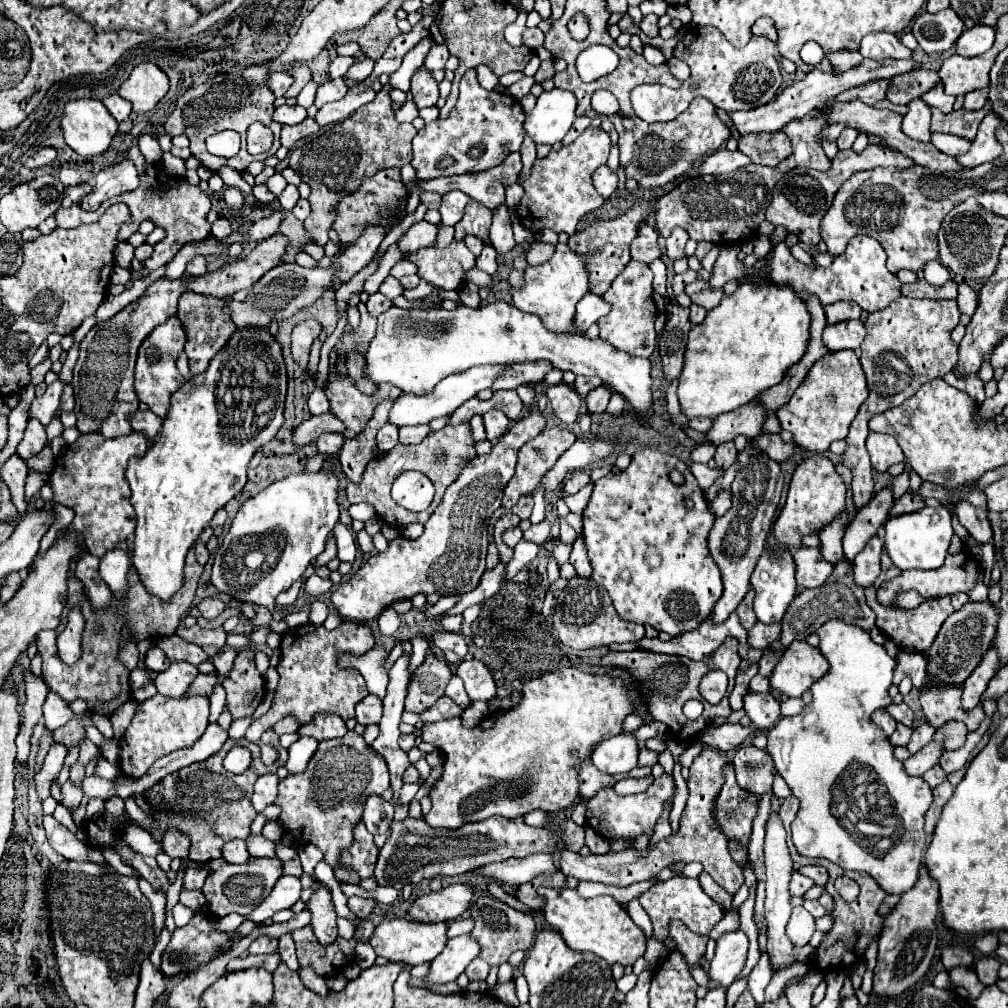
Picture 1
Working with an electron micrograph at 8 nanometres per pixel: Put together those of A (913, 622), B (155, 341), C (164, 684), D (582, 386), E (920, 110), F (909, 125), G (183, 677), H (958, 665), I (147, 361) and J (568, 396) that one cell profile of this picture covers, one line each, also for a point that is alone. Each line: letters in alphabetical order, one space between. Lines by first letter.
A
B I
C G
D
E F
H
J

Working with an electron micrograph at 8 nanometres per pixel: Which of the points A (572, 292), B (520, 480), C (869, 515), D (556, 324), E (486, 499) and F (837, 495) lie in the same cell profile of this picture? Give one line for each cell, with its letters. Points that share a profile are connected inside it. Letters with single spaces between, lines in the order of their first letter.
A D
B
C
E
F

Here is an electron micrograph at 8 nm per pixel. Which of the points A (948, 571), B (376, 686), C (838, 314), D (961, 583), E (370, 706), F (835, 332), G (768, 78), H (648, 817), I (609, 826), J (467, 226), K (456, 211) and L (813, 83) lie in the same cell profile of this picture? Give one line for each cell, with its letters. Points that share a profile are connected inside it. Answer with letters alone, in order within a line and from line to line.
A D
B
C
E
F
G
H I
J
K
L

